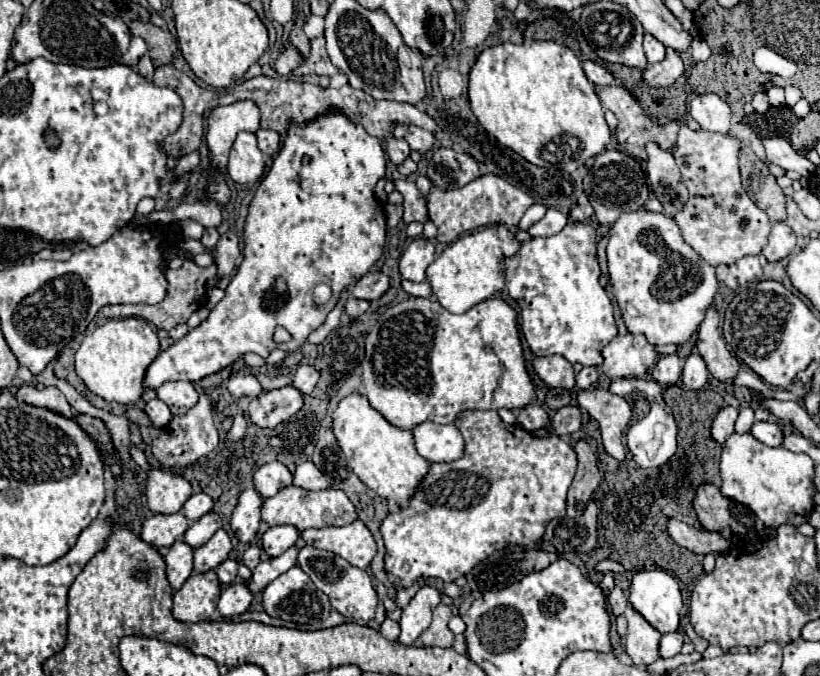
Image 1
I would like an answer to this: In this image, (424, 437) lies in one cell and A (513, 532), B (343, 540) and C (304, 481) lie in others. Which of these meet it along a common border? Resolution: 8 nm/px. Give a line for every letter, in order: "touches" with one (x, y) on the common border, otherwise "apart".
A: touches (463, 450)
B: apart
C: apart

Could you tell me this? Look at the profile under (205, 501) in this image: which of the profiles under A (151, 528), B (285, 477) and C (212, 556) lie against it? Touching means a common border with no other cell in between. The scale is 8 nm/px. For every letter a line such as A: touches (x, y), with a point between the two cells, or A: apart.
A: touches (185, 516)
B: apart
C: apart

